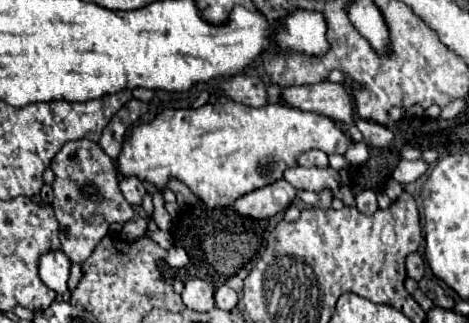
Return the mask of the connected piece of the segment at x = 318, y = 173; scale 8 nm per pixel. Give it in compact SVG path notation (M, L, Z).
M291 167L283 173L283 179L287 179L295 189L305 191L323 191L331 189L337 199L341 199L345 205L353 205L353 192L350 187L341 183L339 171L331 167Z

